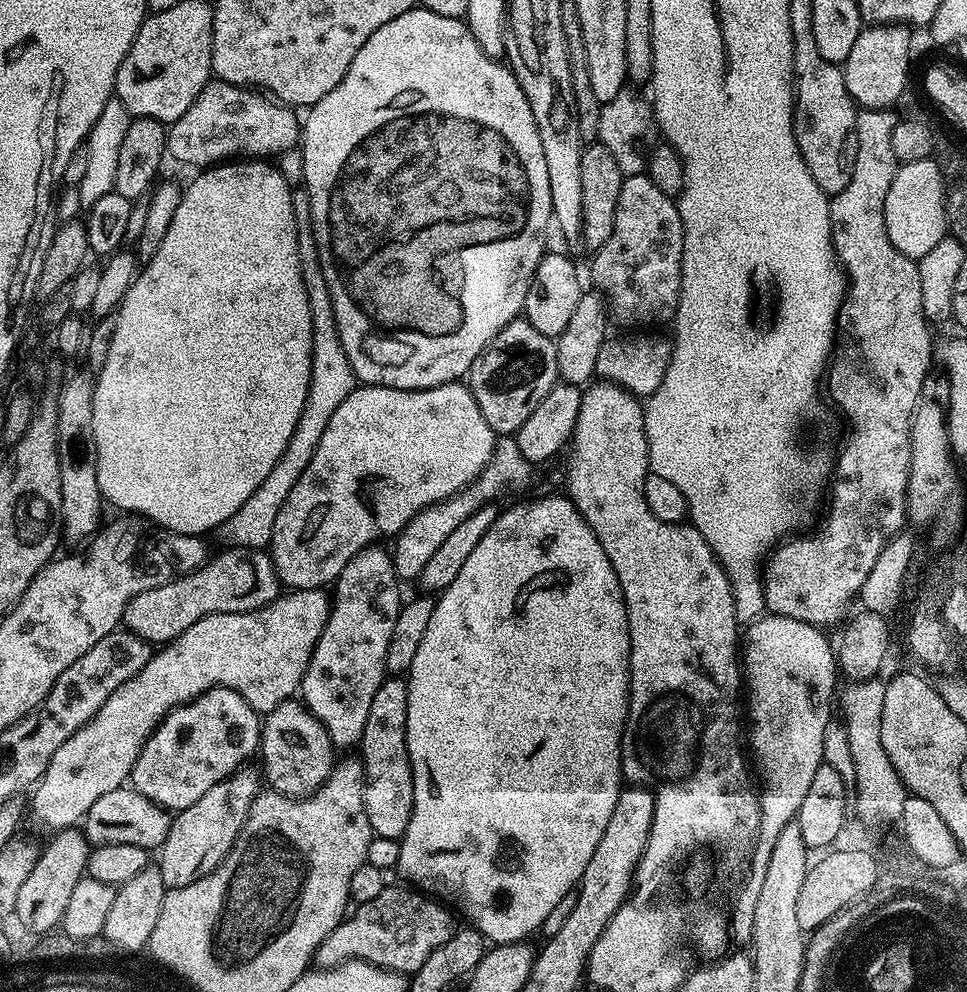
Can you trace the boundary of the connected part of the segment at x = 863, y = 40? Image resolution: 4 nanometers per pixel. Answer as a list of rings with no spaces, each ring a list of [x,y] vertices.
[[[874,24],[861,27],[850,54],[843,62],[846,90],[861,109],[887,108],[900,100],[908,84],[908,63],[912,60],[912,36],[898,24]]]

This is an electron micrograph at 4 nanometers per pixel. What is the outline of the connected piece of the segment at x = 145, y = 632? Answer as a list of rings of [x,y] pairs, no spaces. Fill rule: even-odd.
[[[231,546],[223,550],[198,570],[138,594],[126,606],[123,627],[153,646],[163,646],[210,614],[253,612],[281,595],[282,585],[267,551]]]

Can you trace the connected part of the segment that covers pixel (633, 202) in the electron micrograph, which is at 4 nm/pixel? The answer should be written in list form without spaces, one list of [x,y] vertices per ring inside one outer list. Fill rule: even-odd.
[[[646,174],[626,176],[622,190],[618,190],[618,210],[614,210],[614,230],[610,238],[592,259],[592,280],[595,291],[604,297],[611,319],[628,328],[640,328],[643,324],[664,324],[675,321],[680,305],[680,271],[682,270],[682,250],[684,231],[677,201],[662,194],[658,186]]]

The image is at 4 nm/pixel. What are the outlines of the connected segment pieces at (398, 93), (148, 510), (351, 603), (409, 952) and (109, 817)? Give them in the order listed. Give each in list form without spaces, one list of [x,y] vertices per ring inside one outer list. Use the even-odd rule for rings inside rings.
[[[423,6],[411,8],[406,14],[386,22],[366,42],[362,42],[362,50],[354,54],[354,62],[350,62],[350,70],[346,70],[346,78],[326,94],[317,104],[311,105],[307,109],[302,120],[302,148],[304,144],[304,180],[302,187],[308,192],[310,198],[310,218],[312,219],[312,233],[314,242],[318,250],[318,258],[322,266],[322,278],[326,278],[326,290],[330,290],[330,302],[334,302],[334,322],[338,326],[338,334],[342,342],[342,350],[346,352],[346,358],[354,370],[357,381],[361,385],[382,386],[383,388],[397,388],[398,390],[422,390],[423,388],[437,388],[443,384],[455,384],[461,378],[467,377],[470,366],[474,358],[478,358],[480,351],[507,324],[517,319],[523,313],[526,294],[528,293],[528,283],[532,280],[532,275],[536,272],[538,262],[546,254],[544,240],[540,235],[547,230],[548,224],[553,223],[552,203],[550,202],[550,174],[546,174],[546,158],[542,155],[542,141],[538,138],[538,126],[534,126],[532,115],[530,114],[530,102],[526,102],[526,94],[522,94],[522,86],[518,86],[518,78],[512,73],[512,69],[507,63],[497,62],[493,57],[480,49],[474,34],[470,34],[467,23],[463,19],[442,18],[442,14],[434,14],[426,10]]]
[[[240,158],[235,162],[209,166],[197,175],[200,177],[192,185],[187,185],[184,188],[184,197],[174,214],[174,222],[170,222],[170,230],[166,230],[166,238],[162,238],[162,246],[158,250],[158,254],[154,254],[152,261],[143,265],[137,271],[136,281],[132,283],[130,290],[126,290],[126,298],[122,298],[119,308],[114,313],[116,325],[110,342],[110,354],[106,354],[106,362],[99,365],[98,375],[95,377],[96,389],[94,390],[94,426],[92,427],[92,433],[96,443],[96,473],[98,474],[100,495],[107,503],[109,500],[114,507],[120,508],[116,510],[121,513],[145,516],[147,520],[153,520],[160,527],[169,528],[171,532],[181,532],[187,536],[204,536],[208,534],[211,528],[212,531],[219,529],[220,525],[226,522],[226,518],[230,518],[230,514],[234,514],[234,510],[238,510],[242,506],[242,502],[246,502],[246,498],[250,498],[250,494],[254,494],[254,490],[258,490],[258,486],[262,486],[262,482],[266,482],[270,470],[274,470],[274,462],[278,462],[278,458],[282,458],[282,454],[294,434],[294,426],[298,426],[298,418],[302,416],[302,406],[306,406],[306,394],[310,386],[310,366],[312,365],[310,302],[306,298],[306,286],[302,286],[302,270],[298,258],[296,215],[292,205],[293,185],[288,184],[287,178],[272,164],[275,163],[265,162],[260,158]]]
[[[369,546],[358,550],[358,554],[354,554],[354,558],[350,558],[350,562],[346,562],[342,574],[334,582],[336,593],[333,591],[330,596],[332,609],[326,618],[326,626],[314,646],[314,654],[306,666],[306,674],[300,683],[299,699],[310,710],[310,714],[314,714],[314,718],[318,718],[318,722],[322,722],[322,726],[326,726],[333,745],[337,749],[348,748],[351,744],[352,747],[359,745],[362,738],[362,730],[366,726],[366,717],[370,714],[370,701],[374,699],[378,686],[382,686],[382,682],[386,679],[386,650],[390,646],[390,634],[394,631],[394,622],[398,622],[398,614],[400,613],[400,605],[402,603],[402,597],[400,597],[400,587],[402,587],[402,584],[396,575],[396,567],[392,565],[392,552],[389,549],[386,550],[380,547],[384,546]]]
[[[389,886],[374,898],[374,902],[359,905],[351,914],[345,915],[333,932],[319,944],[314,953],[314,964],[317,969],[336,968],[348,960],[364,960],[368,964],[376,964],[379,968],[389,968],[392,972],[414,974],[438,950],[444,942],[458,931],[458,924],[452,921],[453,913],[441,901],[411,887],[395,888]]]
[[[125,786],[102,794],[84,816],[82,831],[89,845],[117,844],[118,846],[142,846],[149,850],[159,849],[172,825],[169,809],[159,808],[150,798],[138,794],[135,788]]]

